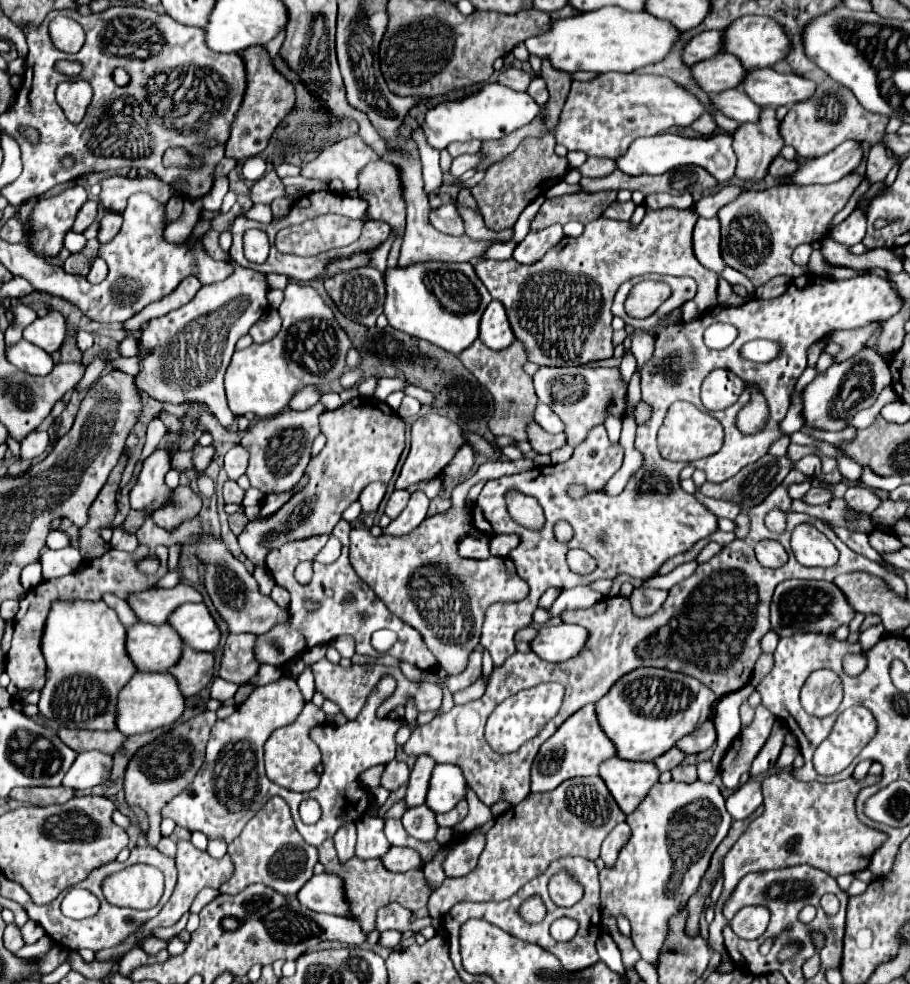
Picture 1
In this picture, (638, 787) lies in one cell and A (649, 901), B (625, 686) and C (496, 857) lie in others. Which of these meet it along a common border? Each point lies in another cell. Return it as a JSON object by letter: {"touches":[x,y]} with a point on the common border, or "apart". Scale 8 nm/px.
{"A":{"touches":[642,798]},"B":{"touches":[632,761]},"C":{"touches":[610,792]}}

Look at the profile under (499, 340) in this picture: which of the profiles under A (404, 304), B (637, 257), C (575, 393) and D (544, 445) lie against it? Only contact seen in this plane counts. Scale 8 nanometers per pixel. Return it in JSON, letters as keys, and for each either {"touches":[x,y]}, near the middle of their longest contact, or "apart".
{"A":{"touches":[481,317]},"B":{"touches":[507,316]},"C":"apart","D":"apart"}

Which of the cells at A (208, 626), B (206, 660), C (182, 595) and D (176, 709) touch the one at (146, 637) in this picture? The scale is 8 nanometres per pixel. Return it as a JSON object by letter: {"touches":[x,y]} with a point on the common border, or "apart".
{"A":{"touches":[177,633]},"B":{"touches":[177,661]},"C":{"touches":[151,623]},"D":{"touches":[152,671]}}

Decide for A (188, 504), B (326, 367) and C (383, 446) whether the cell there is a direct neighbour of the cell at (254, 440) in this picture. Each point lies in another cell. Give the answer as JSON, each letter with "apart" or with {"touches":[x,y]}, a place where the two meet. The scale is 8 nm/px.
{"A":"apart","B":{"touches":[271,416]},"C":{"touches":[318,421]}}

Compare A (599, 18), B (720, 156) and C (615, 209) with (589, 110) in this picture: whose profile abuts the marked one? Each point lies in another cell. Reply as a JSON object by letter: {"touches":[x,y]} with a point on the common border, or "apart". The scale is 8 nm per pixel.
{"A":{"touches":[618,72]},"B":{"touches":[637,139]},"C":"apart"}

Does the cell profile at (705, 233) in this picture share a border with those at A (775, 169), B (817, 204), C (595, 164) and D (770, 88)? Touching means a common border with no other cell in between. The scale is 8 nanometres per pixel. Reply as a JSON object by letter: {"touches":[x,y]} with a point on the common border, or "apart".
{"A":"apart","B":{"touches":[721,255]},"C":"apart","D":"apart"}

